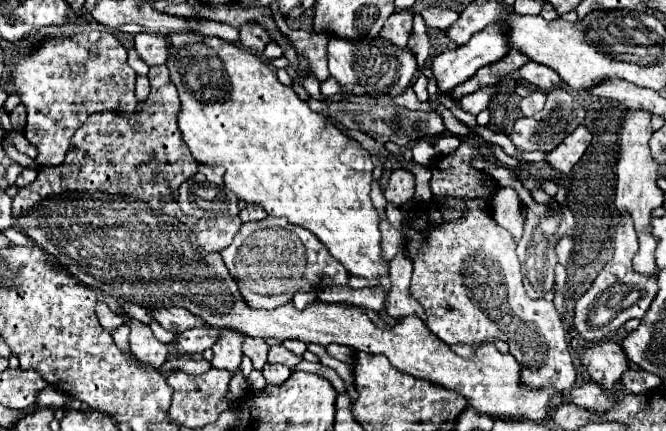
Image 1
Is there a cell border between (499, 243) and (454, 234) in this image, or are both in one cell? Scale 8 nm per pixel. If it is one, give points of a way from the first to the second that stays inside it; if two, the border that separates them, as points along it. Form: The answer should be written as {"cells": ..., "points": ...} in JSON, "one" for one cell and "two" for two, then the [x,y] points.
{"cells":"one","points":[[477,241]]}

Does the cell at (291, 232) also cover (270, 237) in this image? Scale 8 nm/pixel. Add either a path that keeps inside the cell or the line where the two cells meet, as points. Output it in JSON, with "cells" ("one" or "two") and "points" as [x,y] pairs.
{"cells":"one","points":[[280,234]]}

